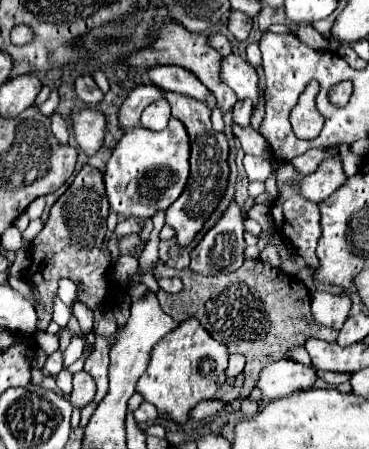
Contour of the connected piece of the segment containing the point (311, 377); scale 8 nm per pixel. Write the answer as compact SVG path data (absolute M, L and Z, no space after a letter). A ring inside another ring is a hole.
M280 360L260 372L256 388L262 392L262 398L270 402L310 388L316 378L316 370L306 368L304 364Z

